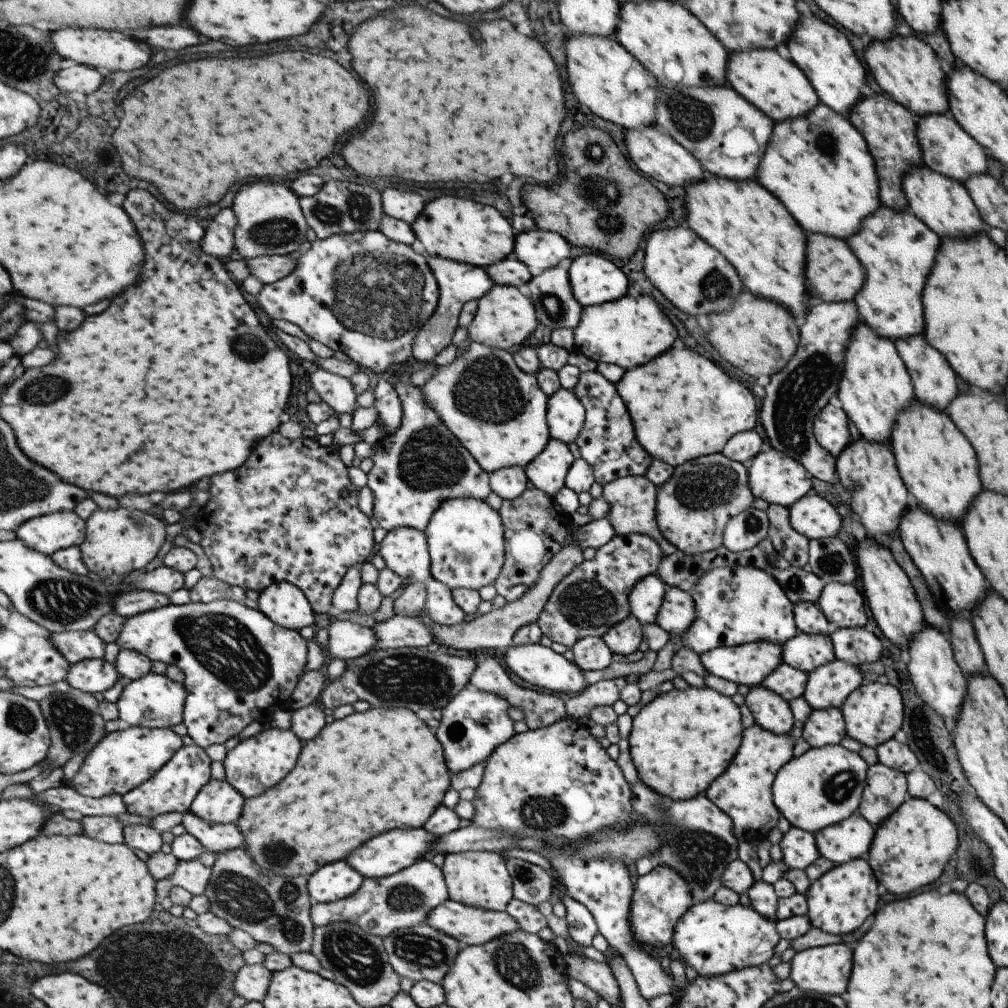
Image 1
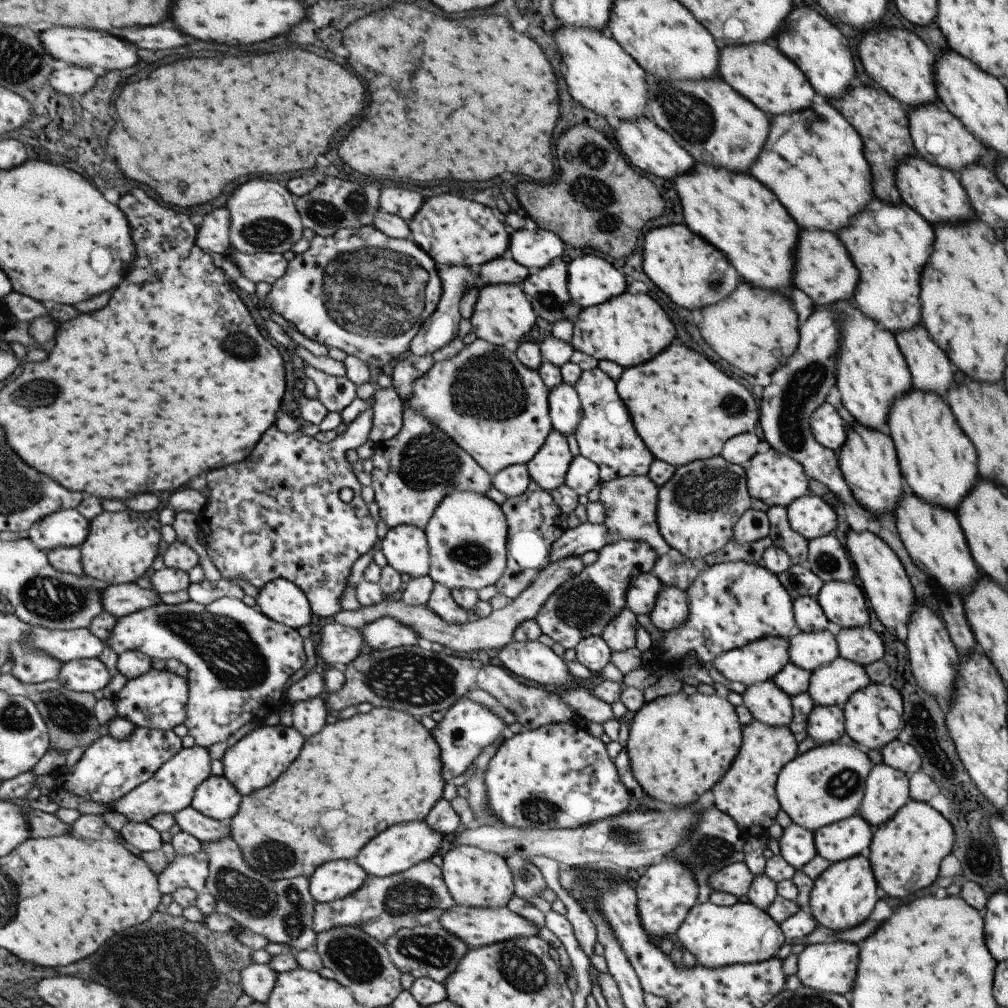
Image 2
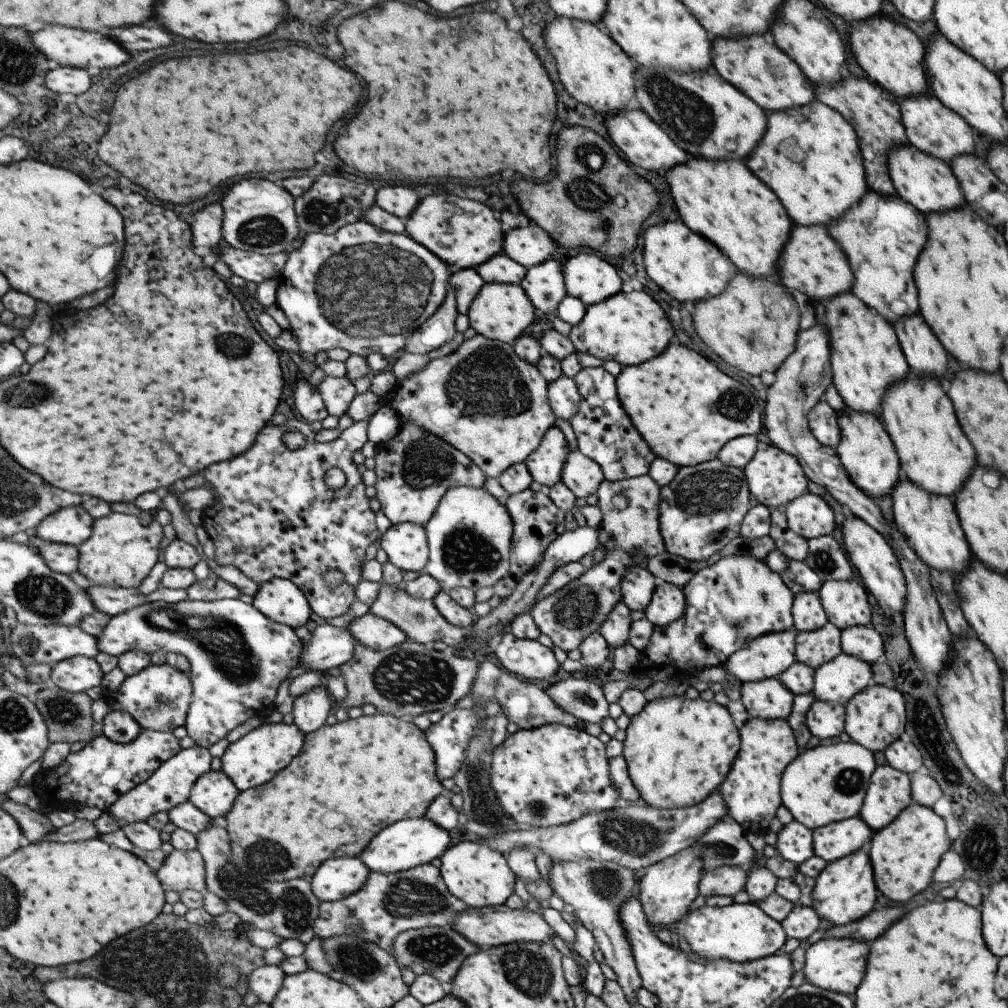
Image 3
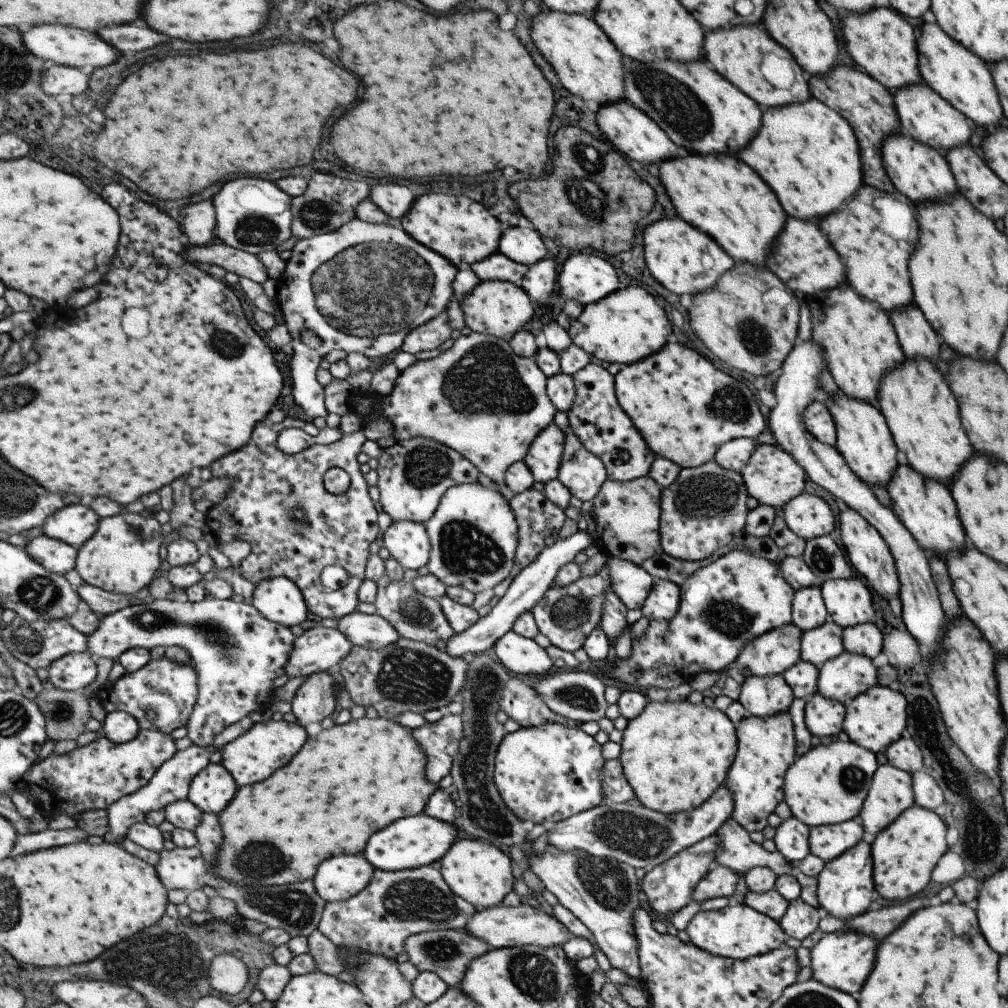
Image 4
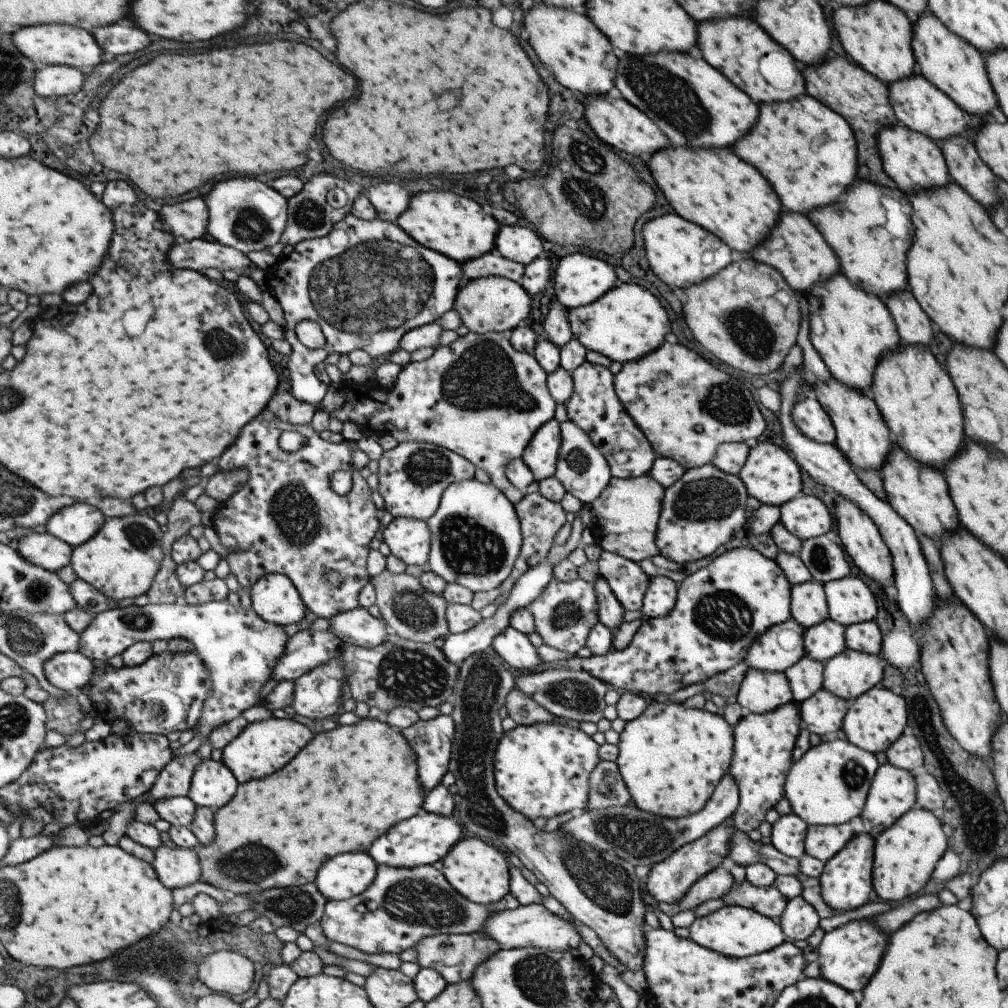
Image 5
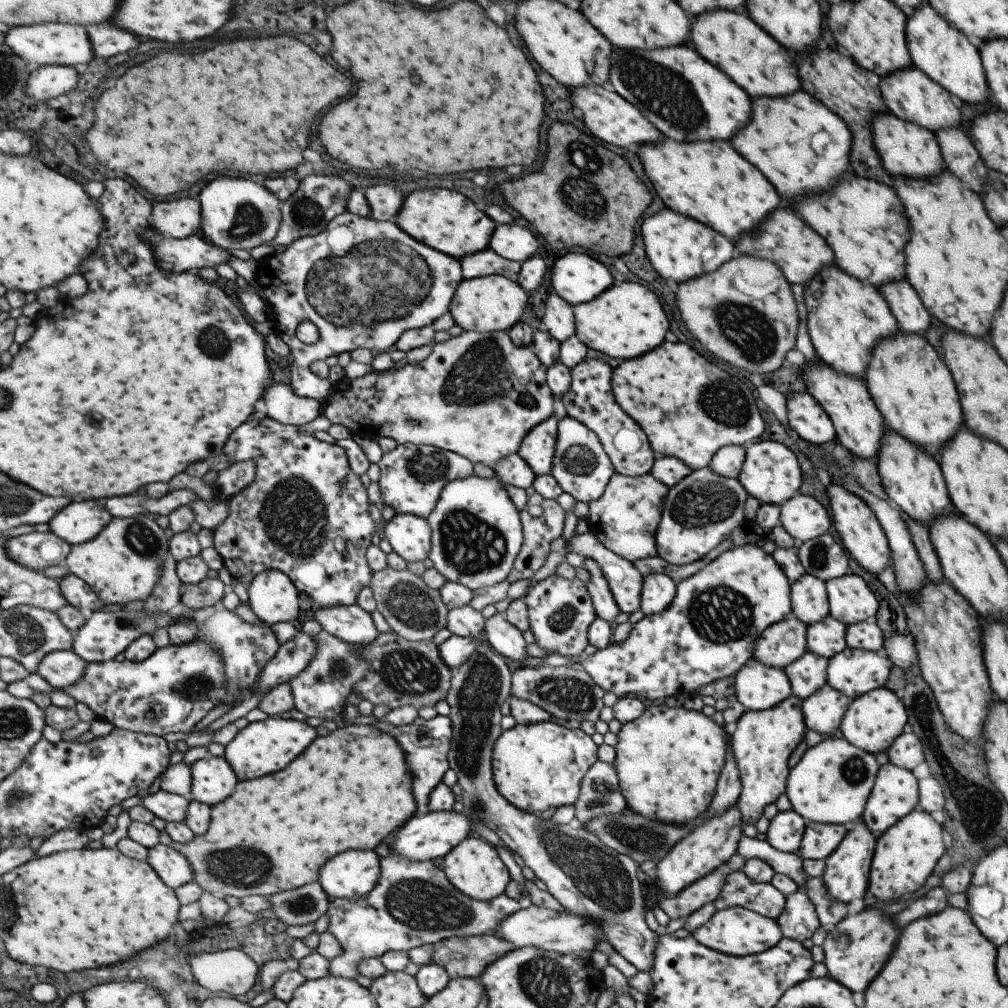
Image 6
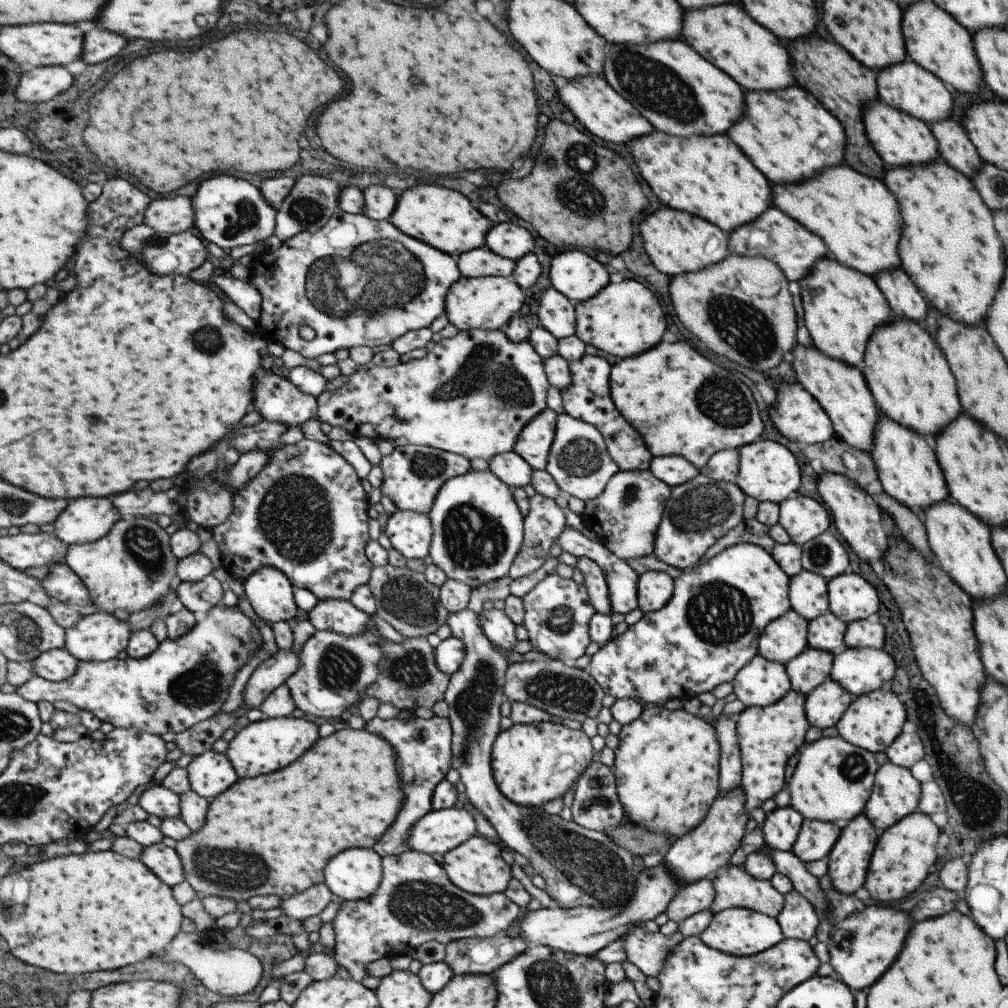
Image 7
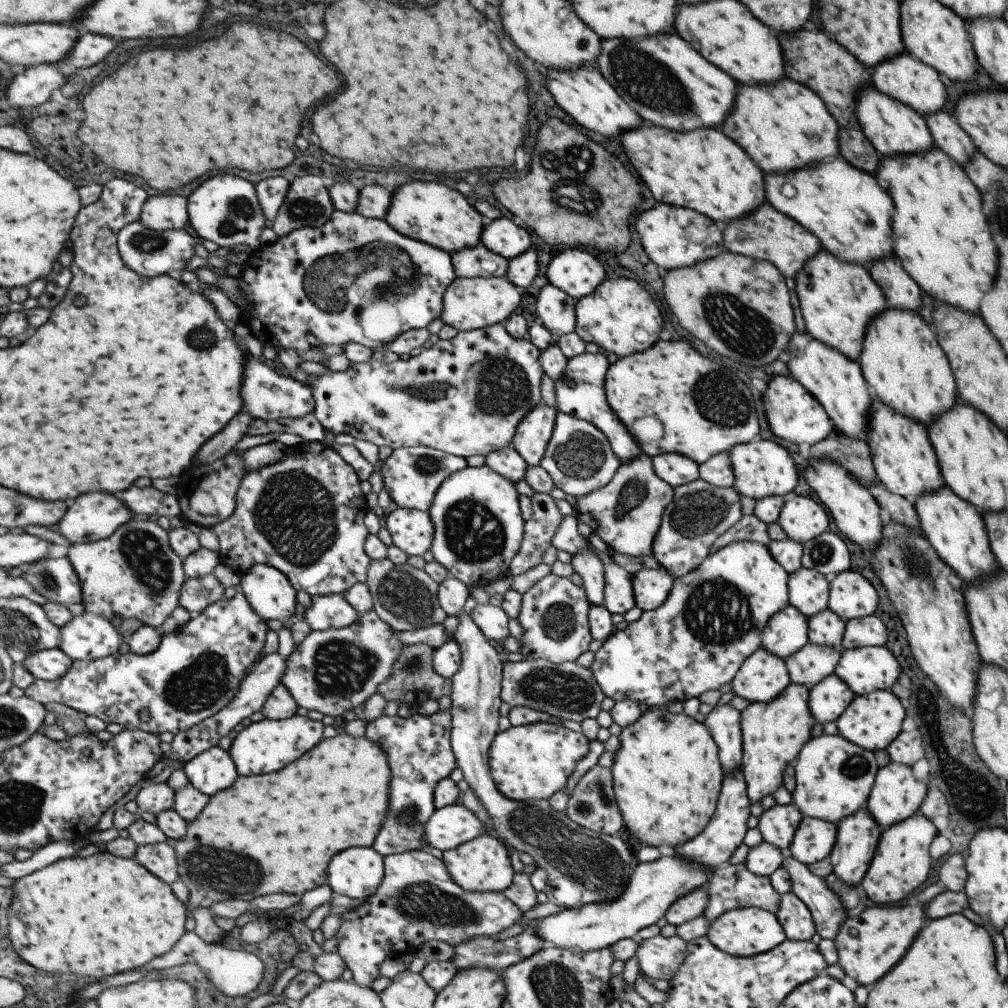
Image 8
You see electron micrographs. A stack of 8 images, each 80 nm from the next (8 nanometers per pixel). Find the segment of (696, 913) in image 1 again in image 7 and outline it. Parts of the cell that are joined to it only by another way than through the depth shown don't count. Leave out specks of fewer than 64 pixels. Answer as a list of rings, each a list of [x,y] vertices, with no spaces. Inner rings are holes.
[[[739,907],[723,909],[714,914],[707,928],[704,928],[698,937],[709,948],[738,957],[748,957],[763,952],[784,938],[776,919],[751,909]]]

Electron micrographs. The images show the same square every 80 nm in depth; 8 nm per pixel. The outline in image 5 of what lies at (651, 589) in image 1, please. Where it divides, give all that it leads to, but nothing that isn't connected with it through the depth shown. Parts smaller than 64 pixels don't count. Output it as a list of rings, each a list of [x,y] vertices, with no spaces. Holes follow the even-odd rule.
[[[602,548],[596,562],[598,574],[607,581],[624,610],[640,610],[650,578],[639,565]]]

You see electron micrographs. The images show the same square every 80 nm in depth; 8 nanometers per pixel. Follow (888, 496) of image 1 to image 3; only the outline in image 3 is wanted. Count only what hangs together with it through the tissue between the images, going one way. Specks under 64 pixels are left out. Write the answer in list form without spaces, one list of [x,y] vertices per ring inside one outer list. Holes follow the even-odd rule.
[[[845,406],[835,412],[840,437],[834,449],[849,480],[872,499],[890,494],[900,477],[900,462],[890,436],[877,418],[879,414],[852,411]]]

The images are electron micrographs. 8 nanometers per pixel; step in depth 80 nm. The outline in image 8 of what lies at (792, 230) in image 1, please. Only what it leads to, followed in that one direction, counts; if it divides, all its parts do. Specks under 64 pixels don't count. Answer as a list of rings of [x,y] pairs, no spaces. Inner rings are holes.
[[[643,122],[616,137],[629,164],[658,203],[693,209],[717,224],[725,224],[753,212],[765,201],[761,170],[717,128],[671,132]]]

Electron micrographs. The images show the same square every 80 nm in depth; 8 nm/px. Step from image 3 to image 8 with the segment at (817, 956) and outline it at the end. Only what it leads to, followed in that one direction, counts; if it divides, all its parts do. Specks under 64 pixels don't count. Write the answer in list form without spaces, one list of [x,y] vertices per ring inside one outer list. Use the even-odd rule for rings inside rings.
[[[925,904],[914,906],[871,905],[859,915],[845,918],[832,939],[837,950],[837,964],[858,985],[867,988],[885,976],[901,960],[915,934],[927,922]]]

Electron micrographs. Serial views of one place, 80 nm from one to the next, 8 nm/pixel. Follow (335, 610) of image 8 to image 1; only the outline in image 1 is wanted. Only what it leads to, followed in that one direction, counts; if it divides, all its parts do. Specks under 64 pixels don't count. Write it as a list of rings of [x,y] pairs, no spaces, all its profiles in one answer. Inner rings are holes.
[[[393,615],[385,621],[374,623],[373,634],[377,649],[396,649],[397,647],[419,648],[434,642],[428,628],[415,617]]]

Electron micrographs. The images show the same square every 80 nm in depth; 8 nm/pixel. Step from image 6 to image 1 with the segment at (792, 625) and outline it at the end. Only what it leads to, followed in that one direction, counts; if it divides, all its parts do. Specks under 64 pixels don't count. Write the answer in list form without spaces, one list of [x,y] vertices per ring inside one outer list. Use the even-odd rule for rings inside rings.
[[[757,641],[734,647],[717,647],[702,652],[698,656],[707,673],[734,682],[736,685],[753,687],[773,672],[782,662],[782,645],[772,642]]]

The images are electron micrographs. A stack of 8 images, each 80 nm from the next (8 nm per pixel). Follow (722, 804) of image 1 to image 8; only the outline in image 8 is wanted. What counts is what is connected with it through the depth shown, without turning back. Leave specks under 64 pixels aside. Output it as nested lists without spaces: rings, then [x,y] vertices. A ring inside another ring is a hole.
[[[790,682],[774,699],[764,703],[749,703],[740,712],[740,771],[744,776],[750,804],[759,802],[766,794],[773,794],[782,785],[784,768],[793,764],[799,750],[811,738],[809,731],[817,722],[809,712],[807,699],[808,688]]]

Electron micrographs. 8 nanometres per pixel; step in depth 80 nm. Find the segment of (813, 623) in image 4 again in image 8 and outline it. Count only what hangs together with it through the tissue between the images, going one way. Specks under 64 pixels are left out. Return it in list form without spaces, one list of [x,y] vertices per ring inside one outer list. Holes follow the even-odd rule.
[[[799,567],[788,574],[788,604],[806,618],[821,612],[828,603],[828,583],[829,578],[816,570]]]

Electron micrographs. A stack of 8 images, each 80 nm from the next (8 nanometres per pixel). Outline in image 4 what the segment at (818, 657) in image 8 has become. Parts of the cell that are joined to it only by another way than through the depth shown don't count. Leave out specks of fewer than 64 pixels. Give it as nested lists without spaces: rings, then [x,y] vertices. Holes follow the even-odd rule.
[[[799,659],[781,675],[795,699],[806,700],[816,692],[818,668],[810,662]]]

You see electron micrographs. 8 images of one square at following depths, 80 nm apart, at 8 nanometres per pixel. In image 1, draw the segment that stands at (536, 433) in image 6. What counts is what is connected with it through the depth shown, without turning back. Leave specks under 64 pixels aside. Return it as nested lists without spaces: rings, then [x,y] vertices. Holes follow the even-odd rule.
[[[549,438],[543,450],[524,466],[524,473],[535,489],[553,497],[564,486],[565,475],[573,461],[564,442]]]

